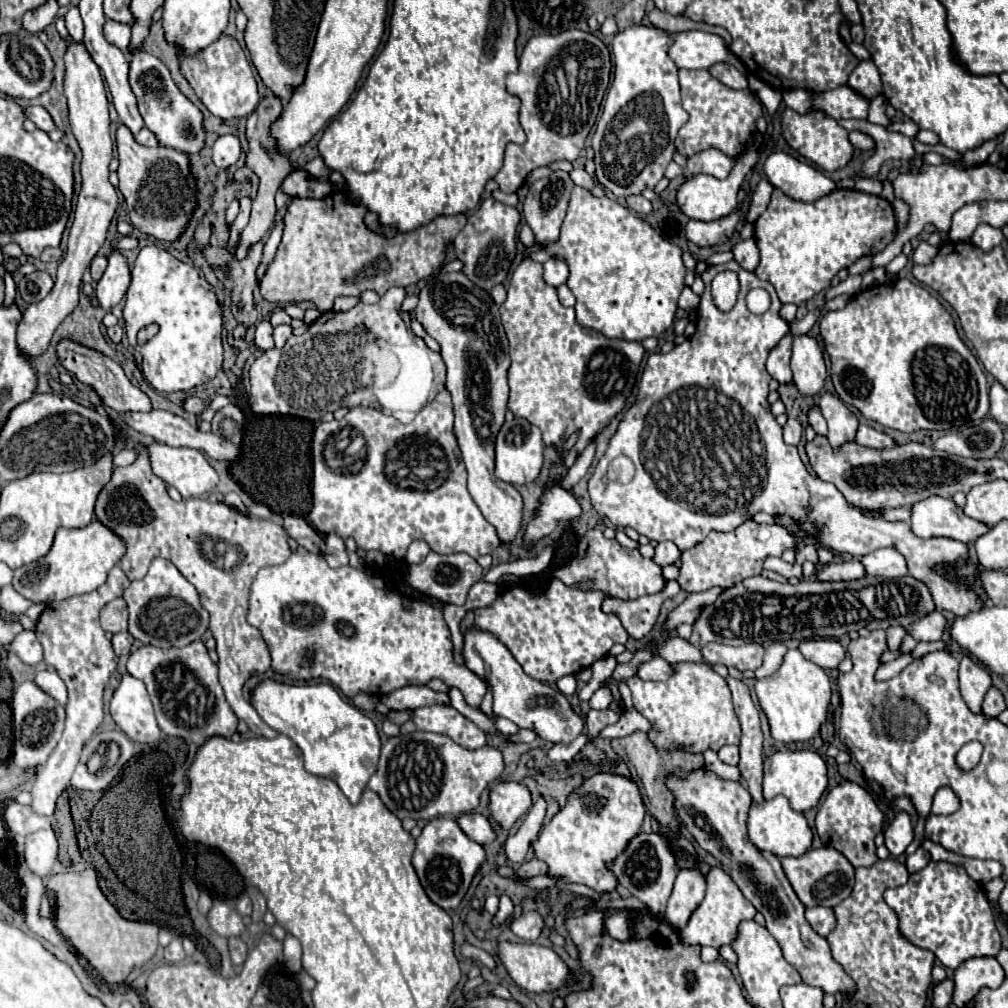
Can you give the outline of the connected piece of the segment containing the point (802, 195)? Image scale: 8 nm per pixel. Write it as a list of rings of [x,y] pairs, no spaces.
[[[782,151],[768,155],[768,159],[764,161],[764,173],[768,181],[784,195],[804,203],[816,201],[836,189],[834,181],[824,173]]]

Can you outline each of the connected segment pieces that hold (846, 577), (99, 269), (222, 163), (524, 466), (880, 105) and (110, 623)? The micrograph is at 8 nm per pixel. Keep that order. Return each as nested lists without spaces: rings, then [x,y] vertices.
[[[840,561],[840,563],[828,563],[824,565],[816,579],[818,581],[854,581],[864,577],[864,567],[860,561]]]
[[[96,255],[96,257],[92,259],[92,263],[90,263],[90,275],[92,275],[94,281],[98,281],[98,279],[102,277],[106,265],[108,265],[108,261],[106,261],[104,255]]]
[[[222,135],[218,137],[218,141],[214,143],[214,165],[220,169],[228,169],[232,167],[242,153],[242,145],[240,139],[236,135]]]
[[[520,417],[506,421],[496,437],[496,477],[512,485],[532,483],[542,469],[542,451],[544,443],[538,427]]]
[[[880,93],[870,101],[870,113],[868,113],[868,121],[870,123],[878,123],[878,125],[888,125],[890,119],[884,115],[884,107],[886,107],[886,97]]]
[[[114,599],[100,611],[100,623],[104,631],[120,633],[128,629],[128,609],[124,599]]]

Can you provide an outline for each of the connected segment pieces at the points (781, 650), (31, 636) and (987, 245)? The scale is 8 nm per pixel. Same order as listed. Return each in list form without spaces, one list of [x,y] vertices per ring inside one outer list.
[[[772,641],[772,643],[765,645],[763,663],[760,669],[756,669],[756,679],[762,679],[762,677],[772,675],[780,667],[780,663],[784,661],[786,652],[786,645],[780,641]]]
[[[22,631],[20,635],[16,635],[14,641],[10,643],[10,651],[16,653],[30,667],[36,667],[38,663],[42,663],[42,649],[40,649],[40,643],[36,641],[34,631]]]
[[[986,223],[978,225],[976,231],[974,231],[974,235],[972,235],[972,243],[974,243],[978,249],[982,249],[984,253],[988,253],[988,251],[992,251],[994,247],[998,247],[998,245],[1002,243],[1002,239],[1004,239],[1002,229],[996,229],[996,227],[986,225]]]

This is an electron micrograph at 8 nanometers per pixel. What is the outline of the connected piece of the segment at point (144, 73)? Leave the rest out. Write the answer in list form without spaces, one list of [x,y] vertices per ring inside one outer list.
[[[146,51],[134,53],[130,61],[130,87],[138,99],[138,109],[146,127],[158,137],[162,145],[168,145],[182,153],[198,153],[202,149],[204,145],[202,113],[180,93],[180,89],[174,85],[170,77],[170,71],[158,57]]]

